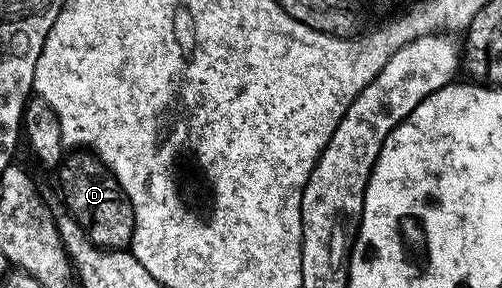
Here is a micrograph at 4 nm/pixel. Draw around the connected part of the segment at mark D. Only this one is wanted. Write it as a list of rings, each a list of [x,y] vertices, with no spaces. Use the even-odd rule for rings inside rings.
[[[70,151],[63,156],[56,172],[58,172],[58,185],[62,188],[61,200],[68,212],[78,220],[80,227],[84,227],[88,239],[101,249],[126,249],[134,239],[134,208],[130,206],[126,193],[109,167],[93,152]]]

